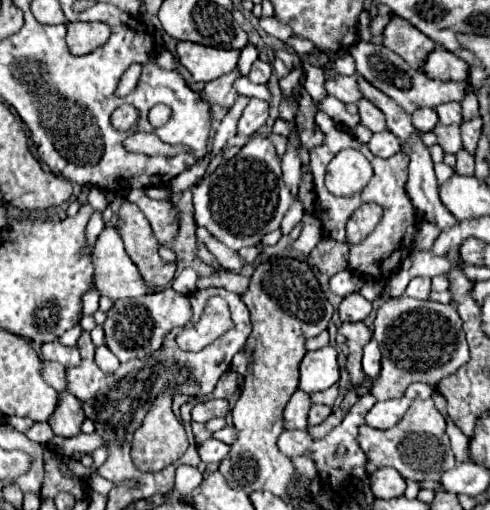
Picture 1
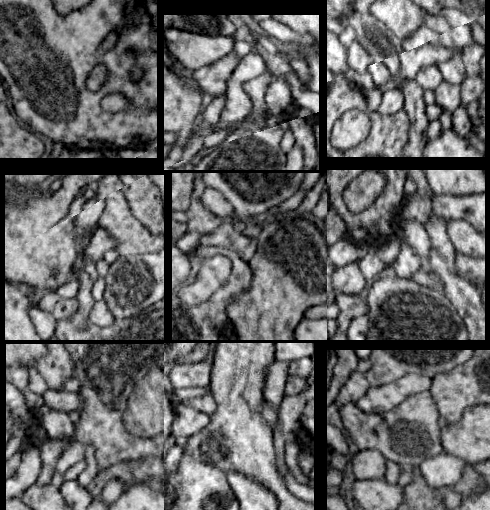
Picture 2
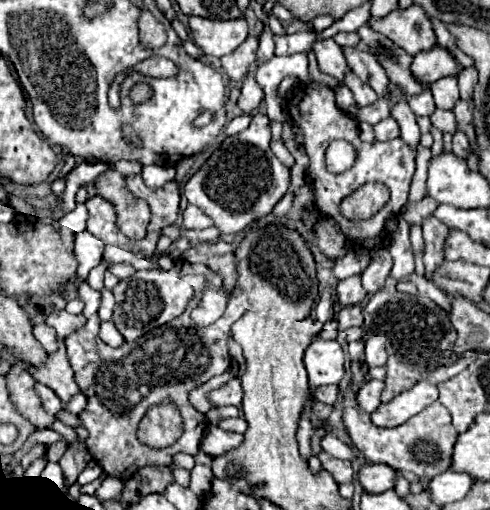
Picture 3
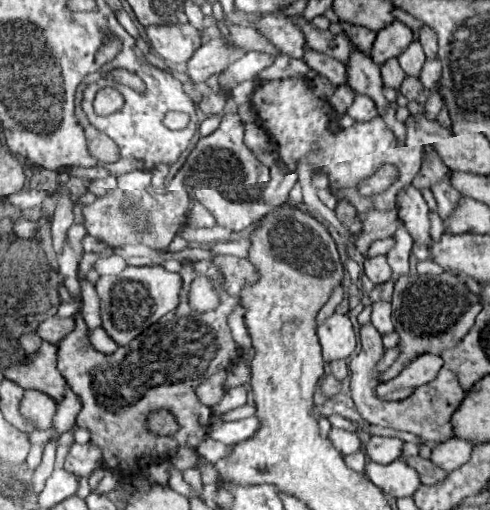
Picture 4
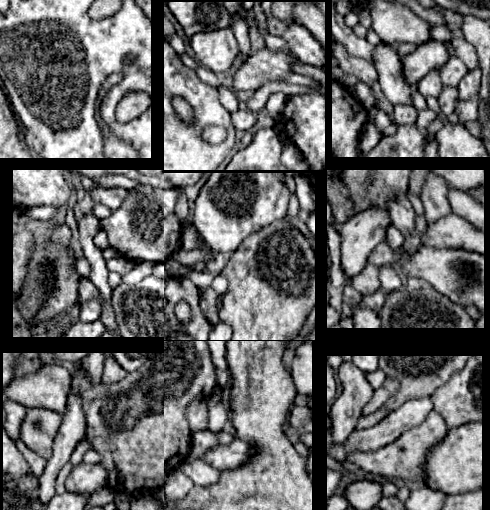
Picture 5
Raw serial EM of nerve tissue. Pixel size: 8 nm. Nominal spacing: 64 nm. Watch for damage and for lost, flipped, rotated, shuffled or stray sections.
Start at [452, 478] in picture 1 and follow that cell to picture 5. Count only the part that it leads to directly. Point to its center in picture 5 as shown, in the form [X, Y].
[425, 503]

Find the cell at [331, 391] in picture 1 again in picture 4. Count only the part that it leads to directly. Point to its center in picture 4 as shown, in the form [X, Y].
[339, 369]

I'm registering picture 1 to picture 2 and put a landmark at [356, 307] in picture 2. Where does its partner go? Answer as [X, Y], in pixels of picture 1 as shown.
[366, 332]

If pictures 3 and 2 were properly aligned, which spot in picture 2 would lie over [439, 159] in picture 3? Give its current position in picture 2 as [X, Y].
[437, 127]

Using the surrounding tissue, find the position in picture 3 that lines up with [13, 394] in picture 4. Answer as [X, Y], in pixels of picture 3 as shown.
[19, 380]

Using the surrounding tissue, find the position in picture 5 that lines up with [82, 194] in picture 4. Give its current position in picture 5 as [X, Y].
[103, 209]

